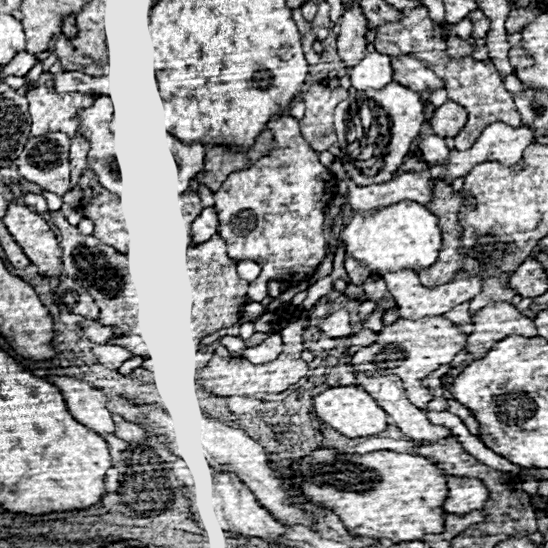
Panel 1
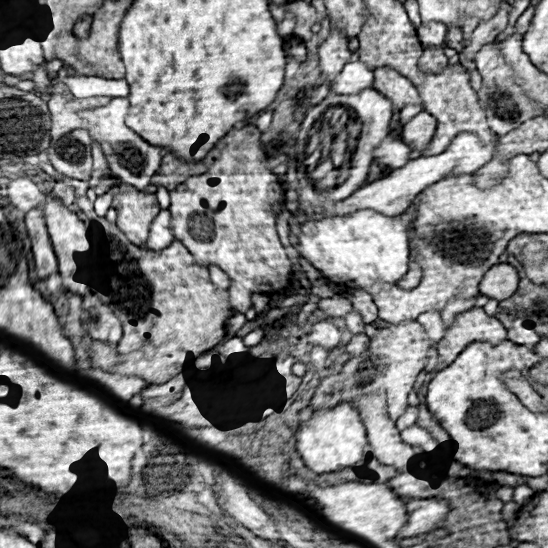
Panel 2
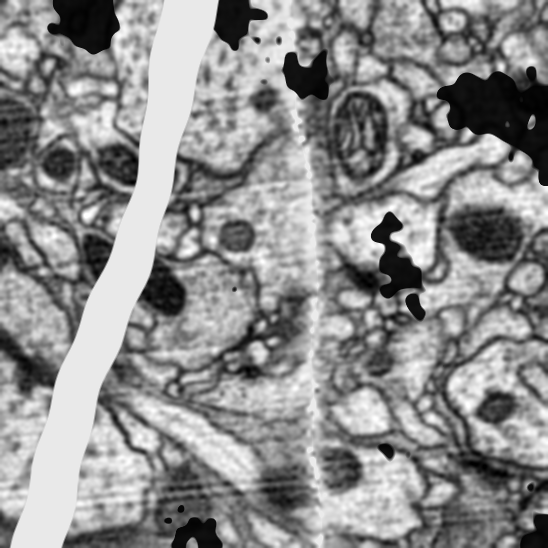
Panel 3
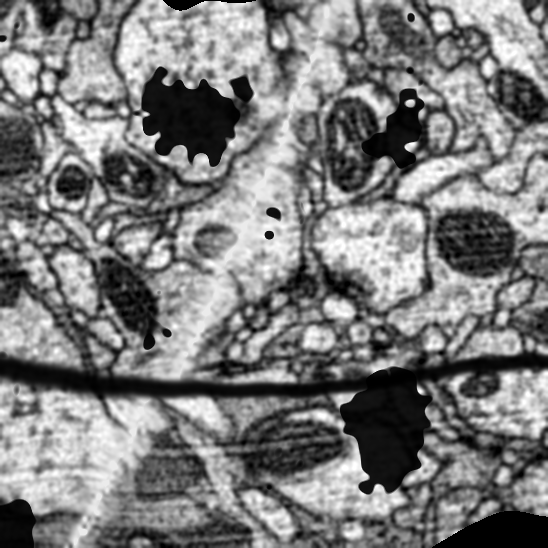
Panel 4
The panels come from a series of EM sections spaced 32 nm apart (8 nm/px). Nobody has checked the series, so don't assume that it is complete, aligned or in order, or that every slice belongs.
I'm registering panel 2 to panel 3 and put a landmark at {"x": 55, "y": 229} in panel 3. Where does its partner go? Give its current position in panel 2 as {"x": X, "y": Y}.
{"x": 73, "y": 219}

